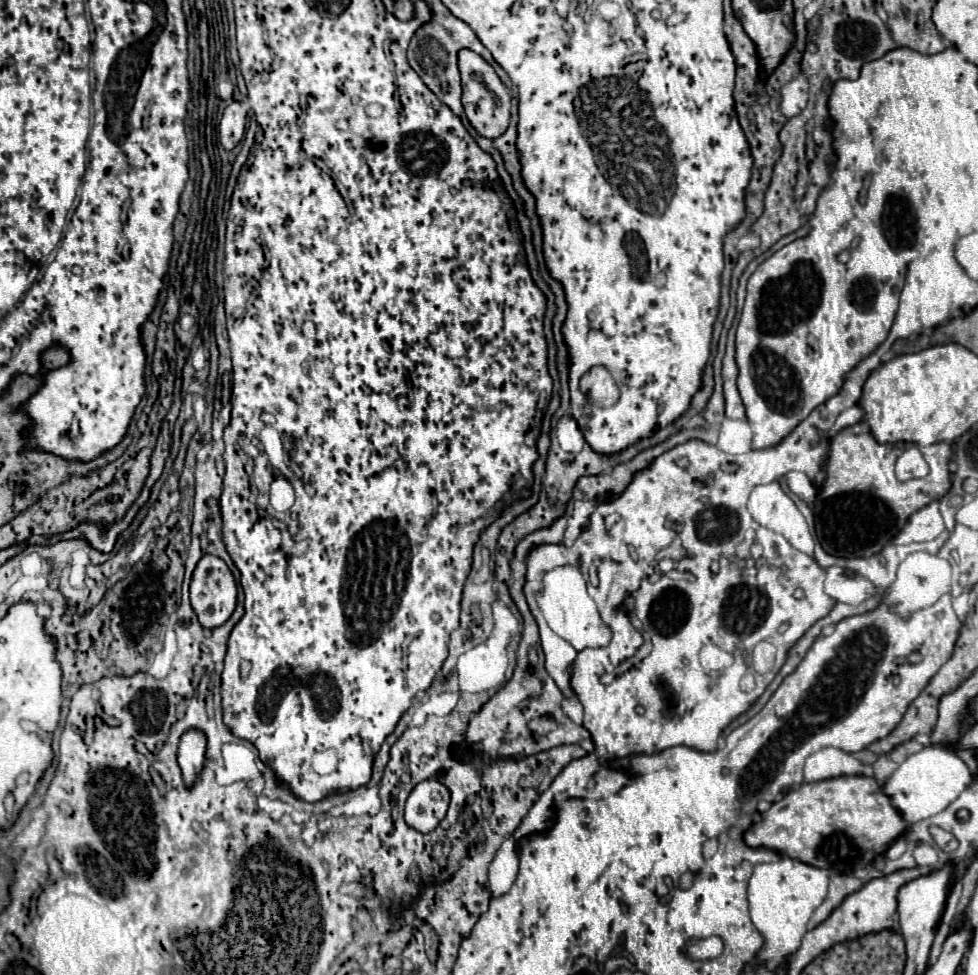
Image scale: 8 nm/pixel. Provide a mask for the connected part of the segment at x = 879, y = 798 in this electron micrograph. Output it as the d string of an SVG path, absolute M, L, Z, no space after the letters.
M838 776L822 782L804 782L798 788L792 788L784 794L782 800L774 802L770 810L762 814L760 822L754 822L744 832L744 842L750 848L768 848L782 856L802 860L804 864L816 868L828 868L834 872L852 872L864 868L872 862L884 848L906 828L906 822L892 808L890 798L882 792L882 786L870 776Z

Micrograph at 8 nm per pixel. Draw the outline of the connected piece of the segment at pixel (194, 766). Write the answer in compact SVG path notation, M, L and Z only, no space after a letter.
M190 730L180 738L178 764L182 768L186 786L194 784L200 768L204 766L204 762L206 762L204 752L206 752L206 738L200 730Z

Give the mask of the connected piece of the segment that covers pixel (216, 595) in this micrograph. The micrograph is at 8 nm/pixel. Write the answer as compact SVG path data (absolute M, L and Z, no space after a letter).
M206 554L190 582L192 608L204 628L216 628L224 624L236 608L236 582L224 560Z

